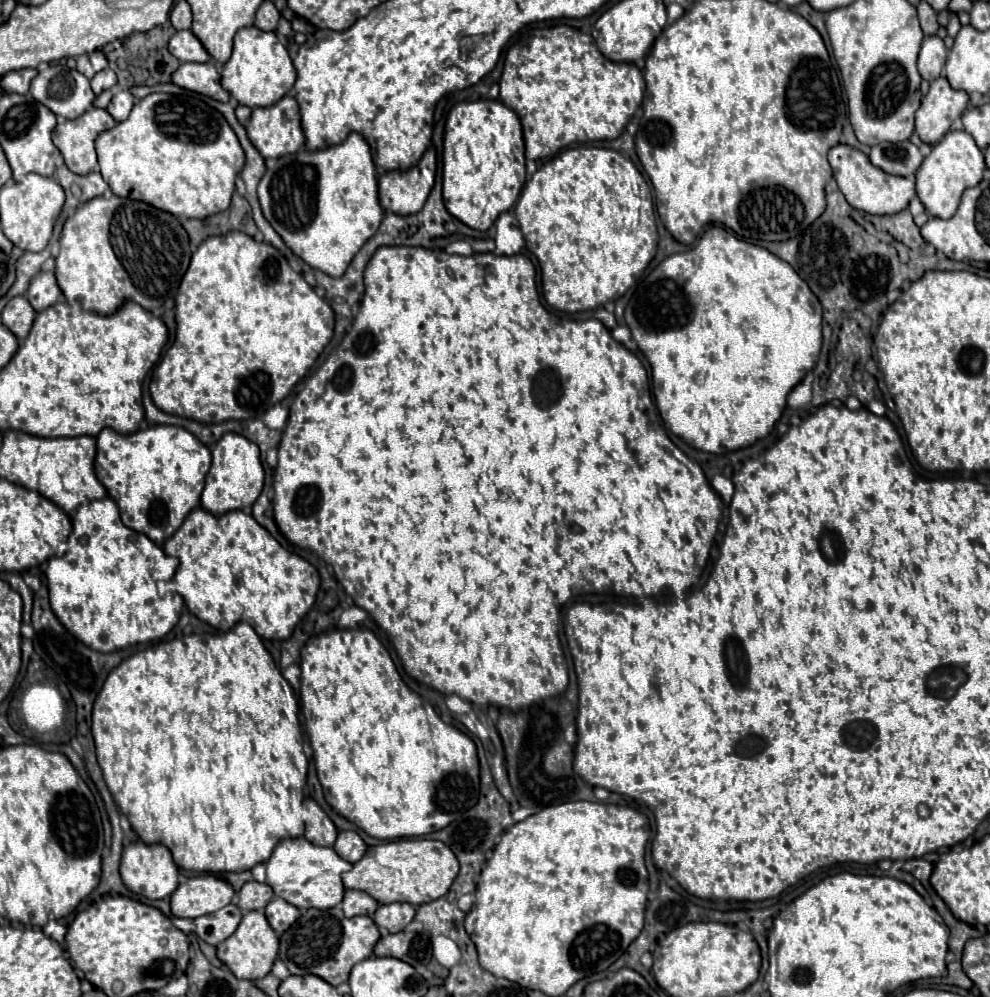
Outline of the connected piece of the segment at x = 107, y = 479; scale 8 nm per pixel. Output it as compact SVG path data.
M149 426L133 434L119 434L111 428L103 428L97 440L95 474L99 482L107 488L107 494L115 500L121 522L149 536L157 546L161 546L177 528L183 524L185 516L199 506L205 474L211 468L211 452L203 442L199 442L191 432L181 426Z

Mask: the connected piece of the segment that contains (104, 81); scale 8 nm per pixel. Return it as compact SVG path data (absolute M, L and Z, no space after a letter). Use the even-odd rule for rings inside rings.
M105 68L101 72L97 72L93 78L91 78L91 88L95 94L101 94L103 90L109 90L117 84L117 74L111 70L111 68Z

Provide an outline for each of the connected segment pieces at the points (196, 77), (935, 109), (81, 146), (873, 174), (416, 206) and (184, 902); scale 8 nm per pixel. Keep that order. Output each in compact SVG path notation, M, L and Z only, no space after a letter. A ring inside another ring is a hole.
M187 62L187 64L181 64L177 68L177 72L173 72L171 82L177 84L179 88L209 96L213 100L229 102L229 92L223 90L219 70L215 68L213 62L205 62L205 64Z
M937 78L921 100L915 112L915 132L927 144L937 144L955 118L959 118L969 106L969 94L949 86L947 78Z
M93 106L75 120L59 120L53 132L53 144L61 150L71 172L89 174L97 168L95 138L113 126L113 116L107 110Z
M837 144L835 148L829 150L829 164L833 168L833 176L839 184L839 190L845 194L847 202L863 212L869 214L897 214L909 206L909 202L917 196L915 192L915 182L901 178L901 176L891 176L885 174L881 168L875 168L869 158L845 144Z
M429 148L421 162L405 172L393 170L379 178L379 204L385 212L397 212L399 216L415 214L423 208L437 167L436 150Z
M205 874L193 876L179 884L171 894L171 912L179 918L197 918L203 914L213 914L215 910L231 904L233 888L229 882Z

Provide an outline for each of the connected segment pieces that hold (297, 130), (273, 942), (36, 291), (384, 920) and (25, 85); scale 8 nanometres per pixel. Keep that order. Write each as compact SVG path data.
M293 94L283 96L273 106L255 108L247 126L247 136L263 158L281 158L289 152L297 152L305 138Z
M261 910L255 912L247 912L241 920L241 924L237 926L237 930L231 934L231 938L227 938L225 942L221 942L217 946L217 958L231 968L231 972L237 978L243 980L259 980L263 976L267 976L271 972L271 966L277 958L277 950L279 950L279 940L273 932L273 928L269 926L265 914Z
M39 272L37 276L33 276L25 296L31 302L31 306L35 308L35 312L41 312L41 310L53 306L61 298L61 290L57 286L55 274L53 272Z
M393 902L379 906L373 920L379 928L385 928L387 932L401 932L415 916L415 908L411 904L403 902Z
M25 68L25 70L17 70L17 72L9 72L3 76L1 86L5 92L17 92L17 94L27 94L29 92L29 84L33 80L33 76L37 76L37 70Z

